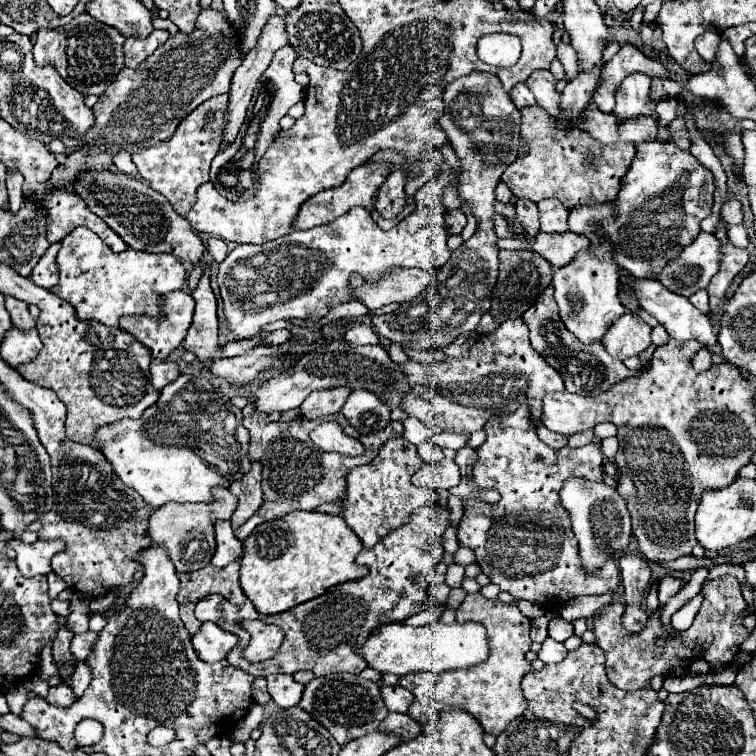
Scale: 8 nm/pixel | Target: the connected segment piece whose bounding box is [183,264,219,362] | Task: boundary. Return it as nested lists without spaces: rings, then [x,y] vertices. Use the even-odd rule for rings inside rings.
[[[205,264],[205,272],[193,290],[195,298],[195,314],[189,328],[189,334],[185,336],[185,350],[193,352],[199,360],[211,360],[217,356],[217,300],[209,284],[209,264]]]

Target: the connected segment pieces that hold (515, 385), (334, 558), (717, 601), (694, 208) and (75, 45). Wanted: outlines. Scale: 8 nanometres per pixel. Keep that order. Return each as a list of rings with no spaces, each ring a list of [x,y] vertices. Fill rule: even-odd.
[[[521,318],[505,320],[495,332],[481,336],[467,358],[447,358],[439,364],[409,360],[403,364],[403,370],[411,384],[403,400],[403,408],[409,416],[415,416],[425,426],[433,424],[441,430],[467,436],[481,430],[491,416],[513,414],[519,404],[527,406],[533,418],[541,418],[541,398],[547,392],[565,390],[557,370],[529,344],[529,328]]]
[[[293,512],[293,514],[287,514],[285,518],[271,520],[257,526],[253,534],[249,534],[249,538],[243,540],[245,554],[241,558],[241,578],[239,578],[241,588],[261,614],[285,612],[301,602],[307,602],[315,596],[325,594],[335,584],[363,578],[367,574],[367,568],[355,562],[355,556],[361,552],[361,548],[363,548],[361,540],[345,524],[341,516],[319,514],[319,512]]]
[[[663,576],[657,588],[659,594],[659,608],[649,616],[647,624],[643,626],[641,634],[629,634],[625,626],[621,626],[621,618],[625,614],[625,604],[613,602],[605,606],[599,616],[595,618],[595,636],[597,636],[597,646],[605,652],[607,656],[607,676],[613,686],[621,690],[639,690],[641,686],[651,688],[651,680],[655,676],[663,678],[673,678],[673,676],[707,676],[711,672],[711,664],[707,662],[707,650],[721,648],[721,652],[727,654],[729,660],[735,658],[739,652],[739,646],[749,638],[749,630],[743,626],[743,614],[745,614],[745,600],[741,596],[741,586],[737,578],[733,576],[721,576],[717,580],[705,580],[701,586],[703,594],[703,604],[691,624],[689,630],[675,632],[673,636],[663,630],[661,622],[661,612],[663,606],[667,604],[669,596],[675,596],[687,582],[681,578],[673,576]],[[657,640],[663,640],[663,646],[657,646]]]
[[[645,142],[637,146],[637,156],[633,158],[627,174],[621,180],[621,190],[617,200],[597,204],[597,206],[575,206],[569,212],[569,230],[577,234],[585,234],[591,240],[591,246],[597,248],[601,238],[595,230],[605,232],[613,260],[619,268],[625,268],[635,278],[655,278],[693,238],[701,232],[701,220],[711,214],[713,206],[713,192],[715,192],[715,178],[711,170],[707,172],[689,152],[679,150],[669,142]],[[619,206],[619,216],[613,216],[613,210]]]
[[[83,12],[57,30],[37,30],[33,56],[37,64],[51,62],[57,72],[81,94],[101,96],[117,72],[123,68],[123,42],[125,36],[119,34],[119,30],[105,26]]]

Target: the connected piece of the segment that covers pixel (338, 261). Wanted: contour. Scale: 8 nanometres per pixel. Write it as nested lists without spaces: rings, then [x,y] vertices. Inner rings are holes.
[[[445,166],[437,180],[417,190],[417,208],[391,230],[381,230],[363,206],[351,208],[329,224],[309,230],[293,230],[263,244],[239,244],[219,264],[217,284],[223,298],[227,328],[235,340],[255,336],[263,326],[283,318],[321,320],[329,308],[351,302],[351,274],[377,282],[393,268],[423,268],[437,272],[451,258],[445,234],[443,190],[449,184],[451,168]]]

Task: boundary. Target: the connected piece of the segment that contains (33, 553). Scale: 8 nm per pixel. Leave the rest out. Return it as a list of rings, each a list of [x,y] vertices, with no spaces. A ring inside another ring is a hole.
[[[17,538],[7,542],[9,548],[17,552],[15,564],[25,578],[51,572],[51,558],[65,548],[61,540],[37,540],[35,544],[25,544]]]

